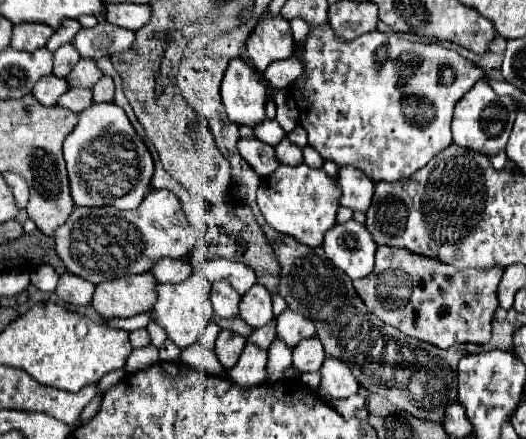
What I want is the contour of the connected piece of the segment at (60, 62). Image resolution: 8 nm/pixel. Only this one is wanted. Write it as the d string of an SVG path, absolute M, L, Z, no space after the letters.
M64 44L54 52L54 74L58 78L66 78L66 74L70 74L70 70L76 66L76 62L80 60L80 54L74 50L72 44Z

